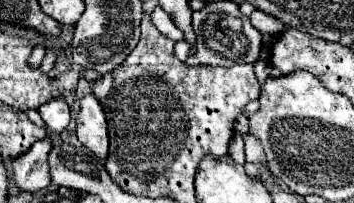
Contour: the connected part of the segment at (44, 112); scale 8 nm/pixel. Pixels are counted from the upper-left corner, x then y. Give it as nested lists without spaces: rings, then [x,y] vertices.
[[[52,98],[50,102],[42,104],[38,108],[38,114],[42,116],[42,120],[46,122],[46,126],[54,132],[62,132],[64,128],[68,128],[70,122],[70,108],[66,104],[64,98]]]

